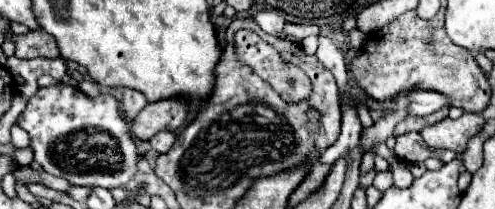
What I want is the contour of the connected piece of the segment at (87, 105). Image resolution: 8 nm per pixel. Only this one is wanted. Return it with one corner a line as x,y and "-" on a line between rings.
52,85
40,87
28,101
18,125
28,131
34,159
50,175
68,179
82,187
120,187
138,173
136,139
130,133
130,123
120,113
120,103
108,95
86,97
78,87

